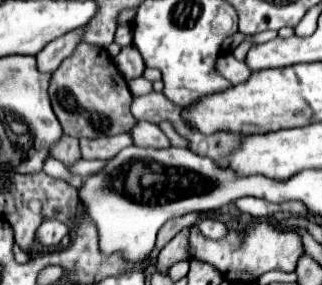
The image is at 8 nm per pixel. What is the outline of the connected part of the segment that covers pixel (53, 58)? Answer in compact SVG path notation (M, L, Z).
M75 29L75 31L69 31L67 35L63 37L57 37L55 41L51 41L49 45L45 45L45 49L41 49L35 59L37 59L37 69L43 71L43 73L53 73L59 63L69 55L73 53L73 49L77 47L77 43L81 41L81 35L83 31L81 29Z

